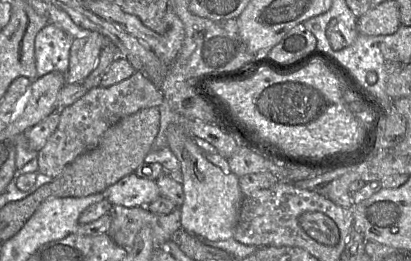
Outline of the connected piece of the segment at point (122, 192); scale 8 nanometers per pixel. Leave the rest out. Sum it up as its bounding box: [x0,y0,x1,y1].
[102,172,161,207]

